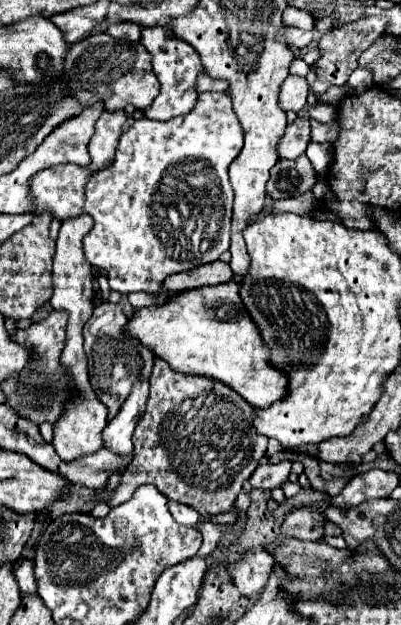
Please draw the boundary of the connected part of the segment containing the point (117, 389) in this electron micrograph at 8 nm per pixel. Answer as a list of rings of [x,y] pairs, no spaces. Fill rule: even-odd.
[[[103,303],[95,307],[87,323],[83,327],[83,337],[85,337],[85,355],[89,359],[89,379],[99,401],[107,405],[111,419],[113,415],[117,415],[117,411],[129,397],[133,385],[149,381],[153,369],[153,355],[149,353],[147,347],[141,347],[137,339],[129,339],[127,335],[123,335],[123,325],[127,323],[127,317],[121,305]],[[87,323],[91,325],[87,327]]]

